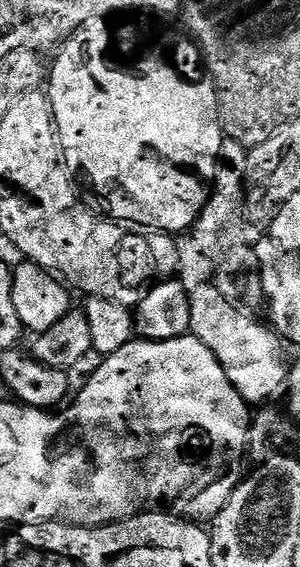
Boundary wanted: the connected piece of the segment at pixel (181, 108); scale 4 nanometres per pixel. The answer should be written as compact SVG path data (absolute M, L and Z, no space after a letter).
M104 20L91 21L83 29L79 29L69 41L64 42L59 52L55 54L55 56L57 55L56 62L53 65L51 62L50 72L46 77L46 92L54 111L62 160L69 174L81 186L83 186L82 184L92 184L93 199L105 209L103 212L111 220L117 223L127 223L129 226L139 227L144 231L159 231L173 235L183 234L196 224L204 209L204 204L208 202L210 186L216 180L216 166L220 159L222 143L226 140L224 128L220 125L220 104L216 88L212 85L180 85L180 81L176 81L176 77L172 77L172 73L168 73L168 69L164 69L164 65L151 65L145 81L136 81L136 77L124 77L124 73L112 73L112 69L108 69L108 65L104 65L104 44L106 44Z

